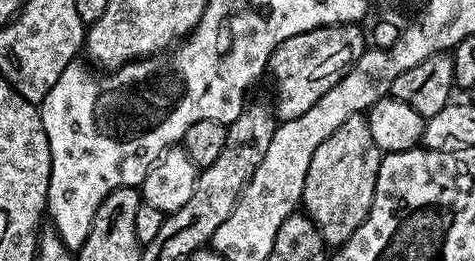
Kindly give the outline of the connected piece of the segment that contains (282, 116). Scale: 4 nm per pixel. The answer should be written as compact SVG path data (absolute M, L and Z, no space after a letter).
M359 24L324 25L320 29L307 29L304 33L290 35L281 45L272 52L270 62L270 77L276 80L276 109L274 113L280 121L289 121L314 107L318 99L334 83L338 83L341 74L345 72L357 59L364 54L366 48L366 33L360 30Z

